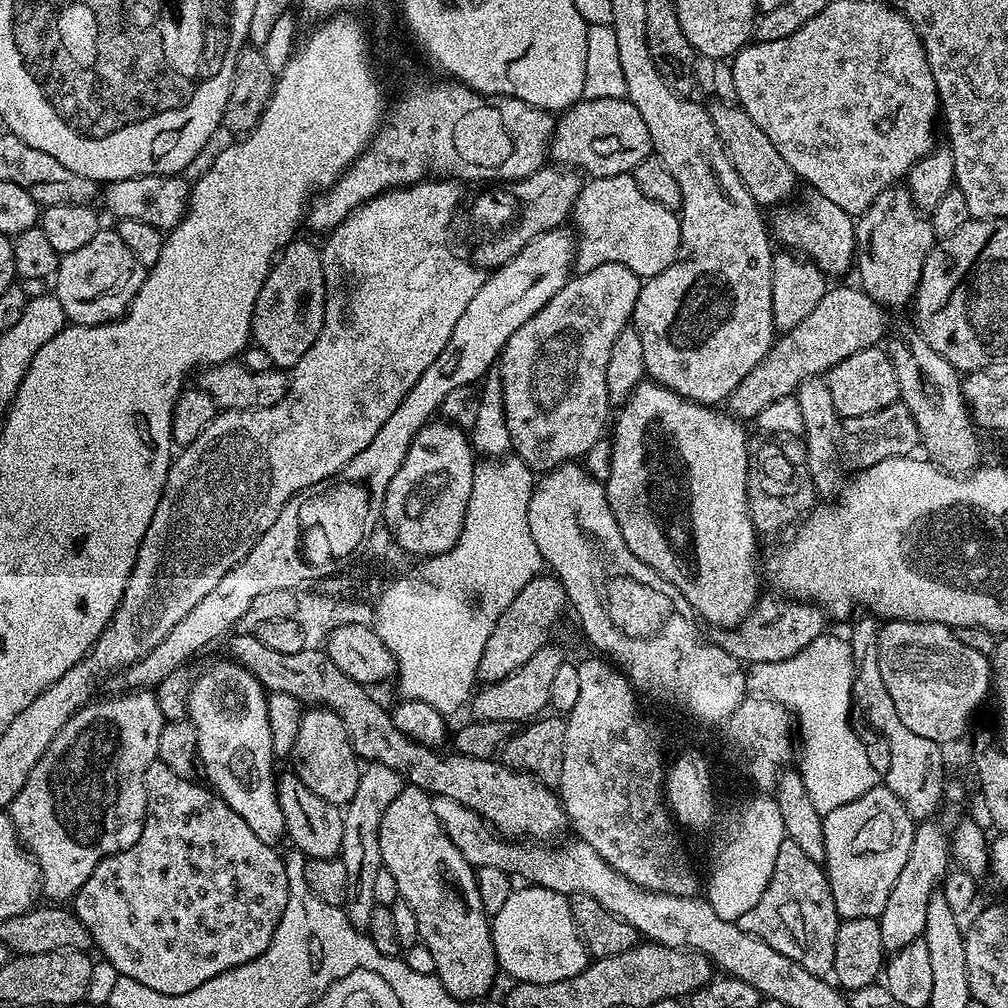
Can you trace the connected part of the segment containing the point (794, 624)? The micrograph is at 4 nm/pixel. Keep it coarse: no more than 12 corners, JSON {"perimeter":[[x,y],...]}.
{"perimeter":[[761,599],[715,643],[753,665],[794,658],[825,635],[823,608]]}

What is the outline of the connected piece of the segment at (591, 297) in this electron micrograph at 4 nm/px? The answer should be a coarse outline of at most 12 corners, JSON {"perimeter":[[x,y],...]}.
{"perimeter":[[573,275],[498,361],[533,473],[609,427],[606,366],[642,280]]}

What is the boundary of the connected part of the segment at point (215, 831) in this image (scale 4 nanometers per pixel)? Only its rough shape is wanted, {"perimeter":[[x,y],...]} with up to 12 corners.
{"perimeter":[[157,762],[134,846],[74,897],[99,955],[180,995],[270,946],[284,856]]}

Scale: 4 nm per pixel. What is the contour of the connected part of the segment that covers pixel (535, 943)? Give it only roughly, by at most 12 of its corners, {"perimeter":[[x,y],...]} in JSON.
{"perimeter":[[509,892],[491,917],[499,971],[522,984],[582,974],[569,897]]}

